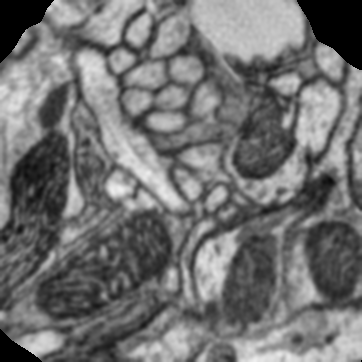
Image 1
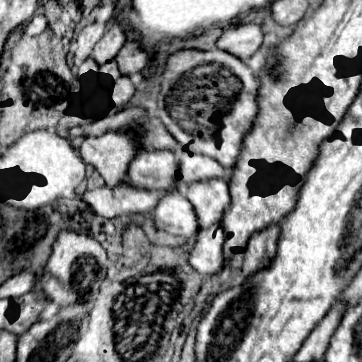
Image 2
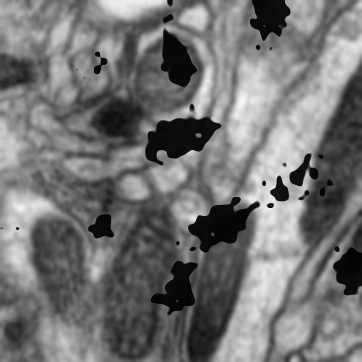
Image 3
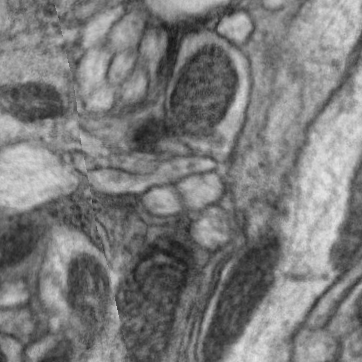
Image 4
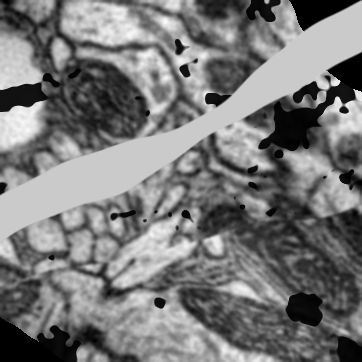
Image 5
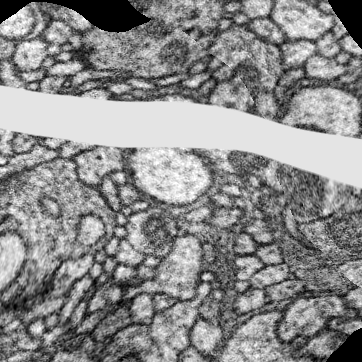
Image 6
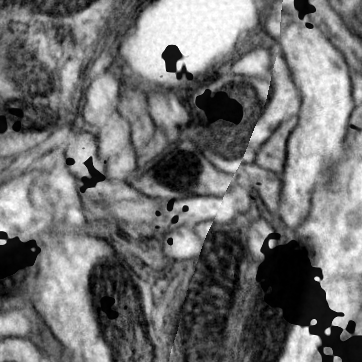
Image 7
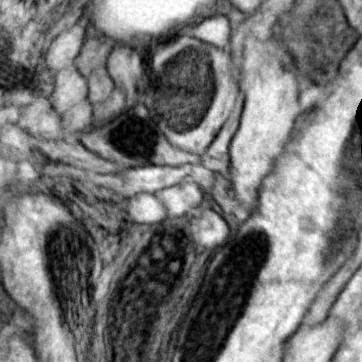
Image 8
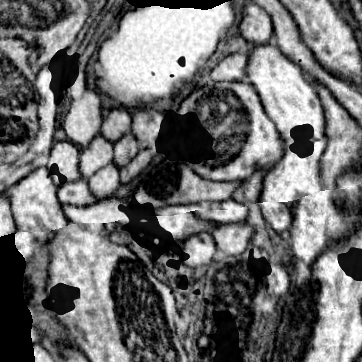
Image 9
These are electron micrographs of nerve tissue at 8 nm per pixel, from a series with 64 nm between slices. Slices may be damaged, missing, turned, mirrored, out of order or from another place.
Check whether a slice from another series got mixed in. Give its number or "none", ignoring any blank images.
6

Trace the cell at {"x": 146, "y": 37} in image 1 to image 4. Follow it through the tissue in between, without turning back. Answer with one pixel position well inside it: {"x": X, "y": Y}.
{"x": 96, "y": 148}

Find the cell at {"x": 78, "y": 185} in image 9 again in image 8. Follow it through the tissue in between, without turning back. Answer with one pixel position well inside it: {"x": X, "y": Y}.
{"x": 78, "y": 157}

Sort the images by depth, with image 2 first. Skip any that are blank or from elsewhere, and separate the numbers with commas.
2, 4, 3, 8, 7, 9, 5, 1

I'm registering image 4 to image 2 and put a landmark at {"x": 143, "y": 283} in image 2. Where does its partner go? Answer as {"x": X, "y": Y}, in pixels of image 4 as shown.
{"x": 142, "y": 268}

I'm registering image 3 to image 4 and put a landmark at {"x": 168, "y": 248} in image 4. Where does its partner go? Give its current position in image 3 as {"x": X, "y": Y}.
{"x": 148, "y": 234}

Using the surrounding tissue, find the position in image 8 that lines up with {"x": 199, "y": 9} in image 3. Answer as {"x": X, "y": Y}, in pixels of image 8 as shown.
{"x": 220, "y": 24}

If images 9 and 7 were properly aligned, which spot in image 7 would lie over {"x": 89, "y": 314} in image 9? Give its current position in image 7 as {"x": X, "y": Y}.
{"x": 67, "y": 306}

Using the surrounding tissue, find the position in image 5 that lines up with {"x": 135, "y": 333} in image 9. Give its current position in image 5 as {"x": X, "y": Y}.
{"x": 254, "y": 334}

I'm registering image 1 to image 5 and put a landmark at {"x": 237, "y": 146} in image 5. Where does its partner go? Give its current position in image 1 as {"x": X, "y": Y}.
{"x": 213, "y": 254}

